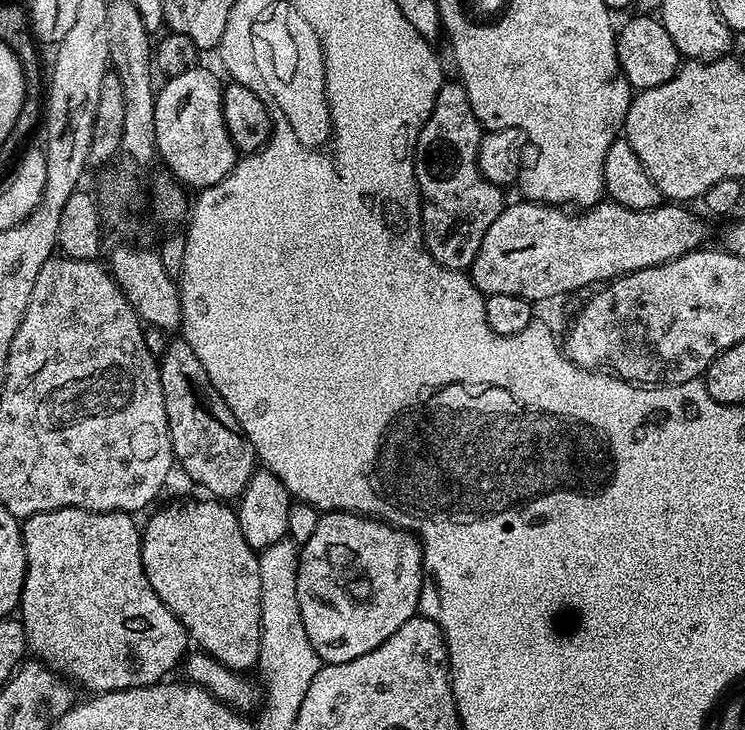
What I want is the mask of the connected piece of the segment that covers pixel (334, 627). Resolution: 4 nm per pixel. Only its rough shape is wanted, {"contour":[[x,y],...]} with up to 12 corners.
{"contour":[[323,513],[298,610],[324,664],[417,615],[416,533]]}

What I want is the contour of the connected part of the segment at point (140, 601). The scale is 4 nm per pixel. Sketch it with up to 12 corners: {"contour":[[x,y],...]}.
{"contour":[[127,512],[23,521],[28,648],[89,693],[190,648]]}

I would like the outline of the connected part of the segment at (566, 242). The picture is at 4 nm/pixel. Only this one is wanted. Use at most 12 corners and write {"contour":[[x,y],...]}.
{"contour":[[676,202],[509,203],[470,275],[485,297],[591,289],[707,245]]}

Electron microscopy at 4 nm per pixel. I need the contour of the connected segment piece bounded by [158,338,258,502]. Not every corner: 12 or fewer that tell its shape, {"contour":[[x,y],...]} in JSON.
{"contour":[[183,338],[158,363],[175,463],[235,501],[251,442]]}

